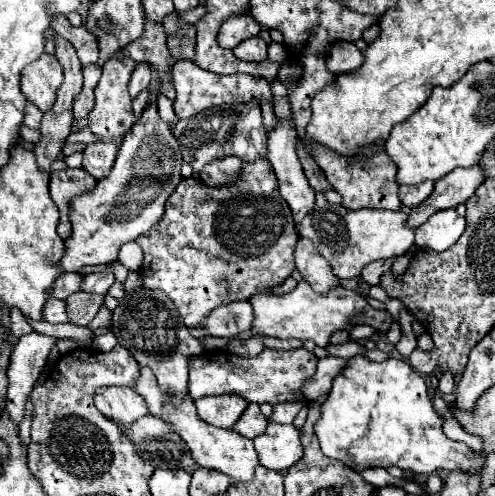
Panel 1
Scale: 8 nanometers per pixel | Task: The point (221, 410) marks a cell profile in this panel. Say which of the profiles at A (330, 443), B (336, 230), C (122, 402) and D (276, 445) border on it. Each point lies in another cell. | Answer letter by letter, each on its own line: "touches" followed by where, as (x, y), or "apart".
A: apart
B: apart
C: apart
D: apart

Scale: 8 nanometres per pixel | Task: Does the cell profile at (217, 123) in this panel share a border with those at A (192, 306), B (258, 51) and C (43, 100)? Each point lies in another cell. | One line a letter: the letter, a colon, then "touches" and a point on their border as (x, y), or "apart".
A: touches (254, 159)
B: apart
C: apart

